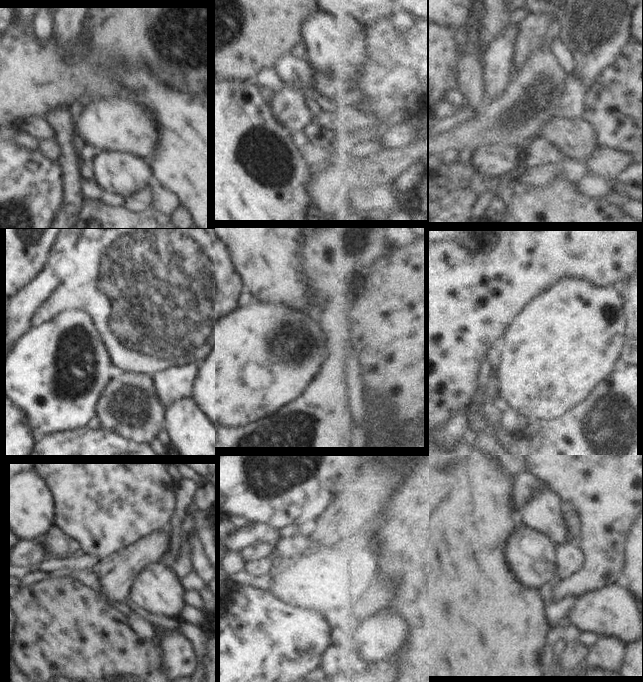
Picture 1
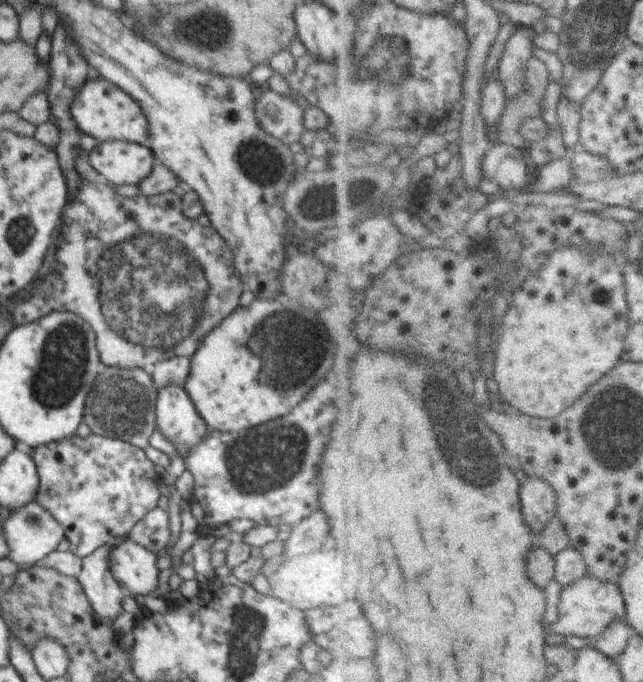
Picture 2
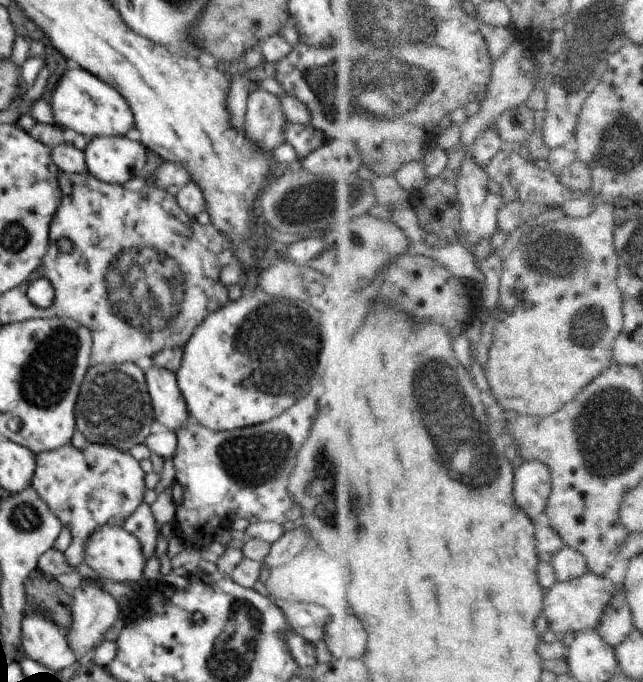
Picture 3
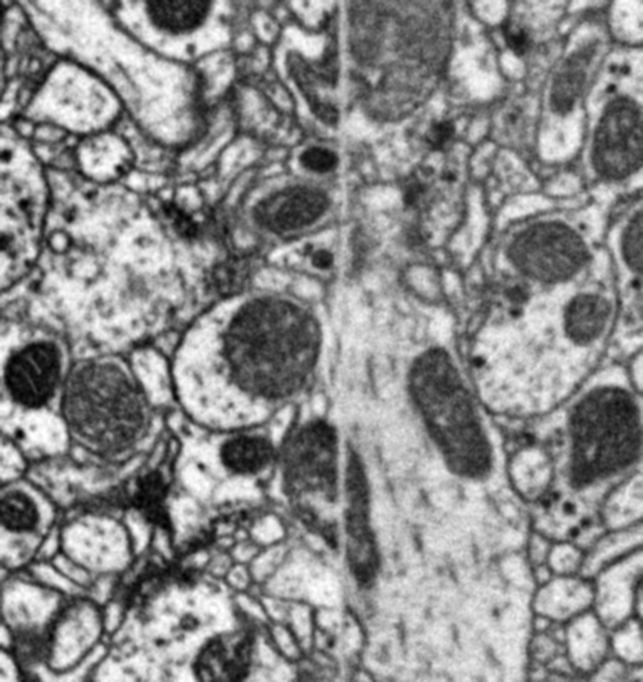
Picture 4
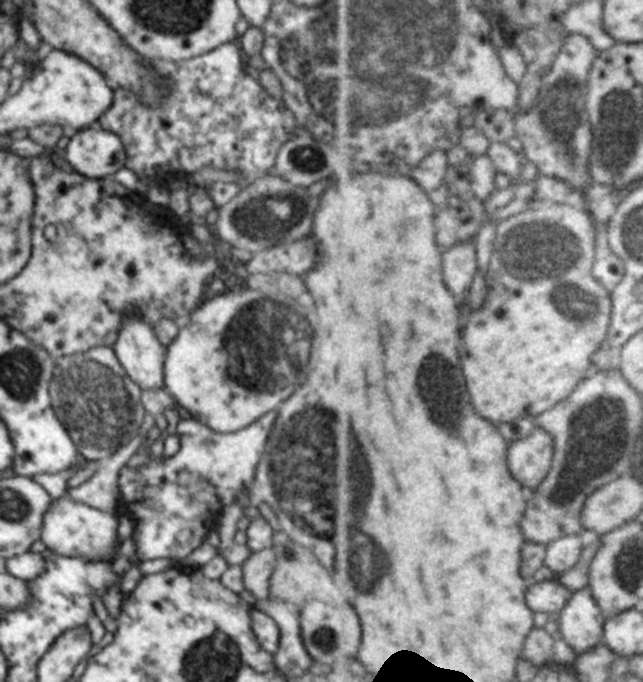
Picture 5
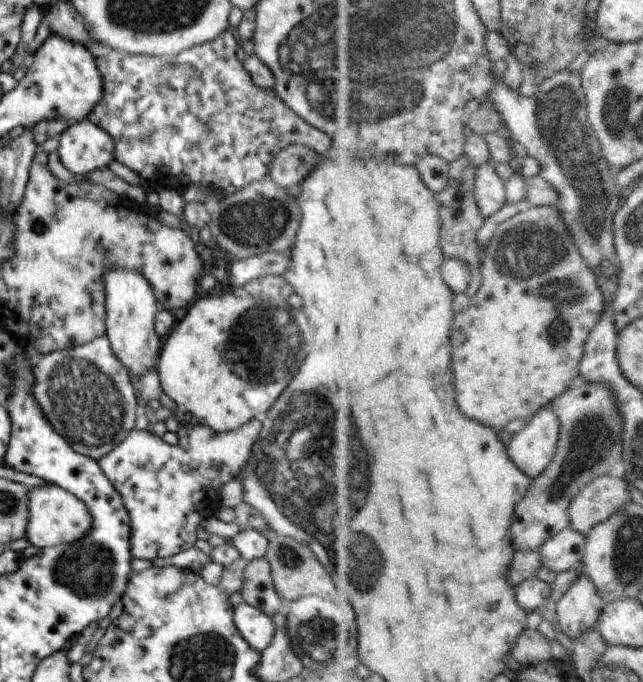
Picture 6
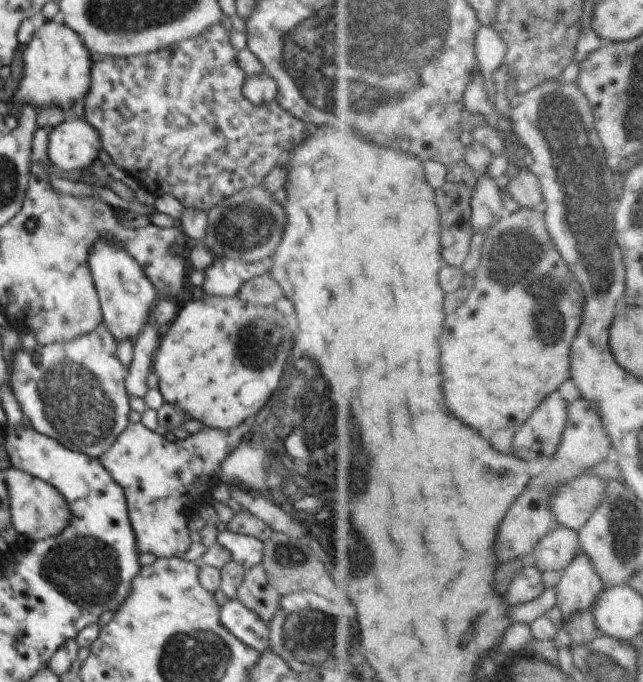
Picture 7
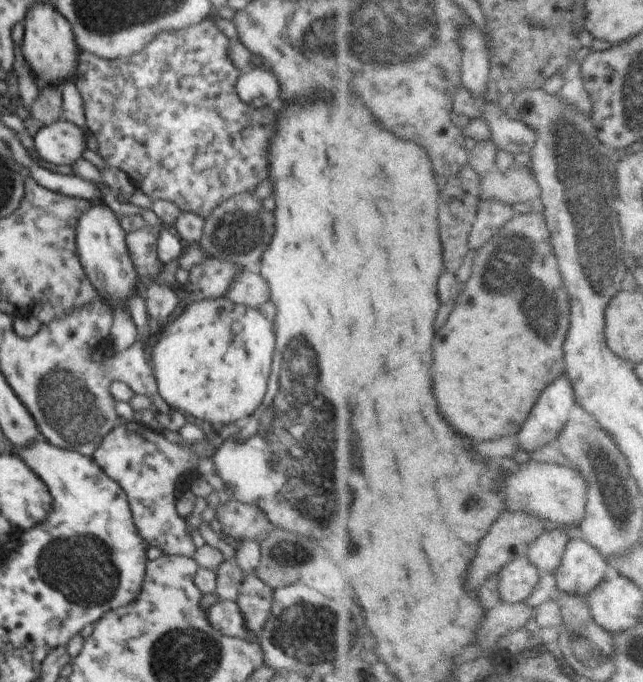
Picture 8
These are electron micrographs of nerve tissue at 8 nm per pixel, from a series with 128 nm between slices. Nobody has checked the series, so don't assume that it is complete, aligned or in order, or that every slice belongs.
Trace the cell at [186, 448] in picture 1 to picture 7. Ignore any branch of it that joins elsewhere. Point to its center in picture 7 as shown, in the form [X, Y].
[127, 296]

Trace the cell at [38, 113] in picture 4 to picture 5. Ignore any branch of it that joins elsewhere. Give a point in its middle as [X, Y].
[63, 90]

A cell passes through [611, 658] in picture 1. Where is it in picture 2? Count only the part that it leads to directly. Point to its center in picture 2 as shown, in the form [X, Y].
[614, 642]

